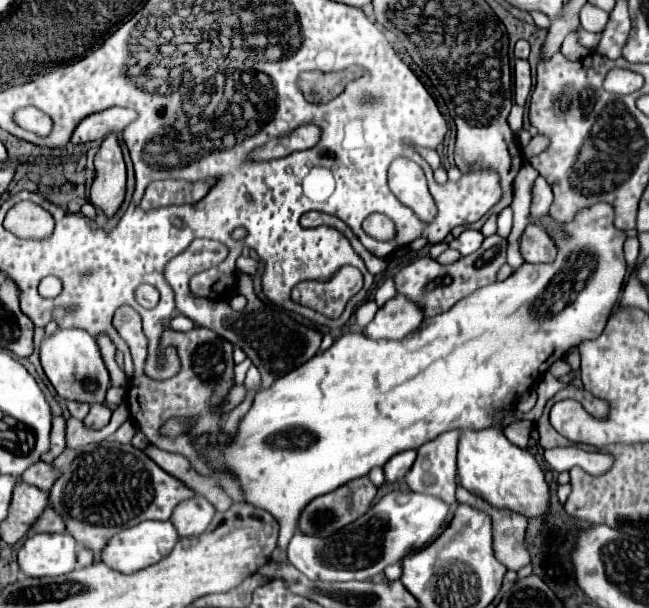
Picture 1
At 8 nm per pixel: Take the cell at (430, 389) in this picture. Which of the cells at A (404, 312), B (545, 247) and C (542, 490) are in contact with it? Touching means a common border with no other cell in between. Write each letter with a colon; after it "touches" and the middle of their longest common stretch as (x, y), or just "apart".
A: touches (391, 339)
B: touches (546, 263)
C: touches (483, 428)

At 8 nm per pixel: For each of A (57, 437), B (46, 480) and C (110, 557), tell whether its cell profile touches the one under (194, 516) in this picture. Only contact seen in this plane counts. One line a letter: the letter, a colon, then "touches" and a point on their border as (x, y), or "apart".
A: apart
B: apart
C: touches (175, 528)

